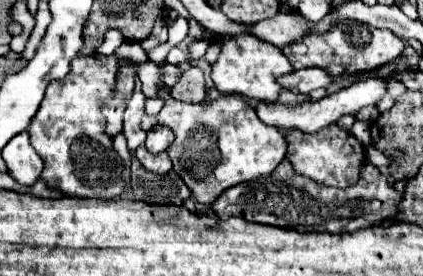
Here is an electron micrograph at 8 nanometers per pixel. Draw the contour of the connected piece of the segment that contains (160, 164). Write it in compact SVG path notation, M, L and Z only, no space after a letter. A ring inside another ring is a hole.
M141 144L141 146L135 150L135 156L139 158L139 162L141 162L149 172L165 174L165 172L169 172L169 170L171 170L171 160L169 160L167 152L151 154L151 152L147 152L145 144Z

